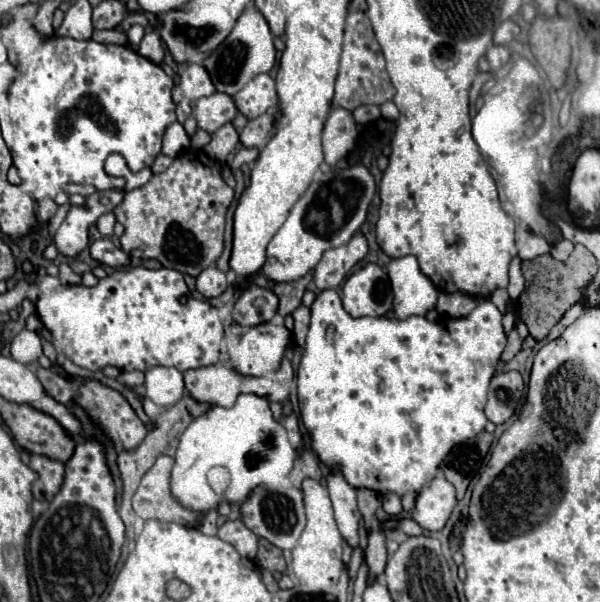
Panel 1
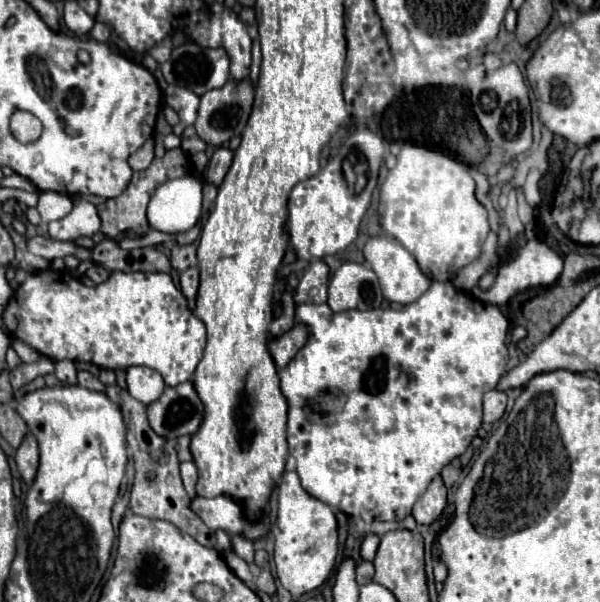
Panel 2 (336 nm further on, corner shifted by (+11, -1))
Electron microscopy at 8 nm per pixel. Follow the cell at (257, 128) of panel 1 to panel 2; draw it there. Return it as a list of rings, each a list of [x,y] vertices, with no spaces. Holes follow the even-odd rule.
[[[219,147],[213,153],[211,161],[209,161],[209,167],[205,171],[205,181],[211,183],[211,185],[215,185],[215,187],[219,187],[221,181],[225,179],[225,173],[229,171],[231,161],[233,161],[233,151],[227,149],[227,147]]]

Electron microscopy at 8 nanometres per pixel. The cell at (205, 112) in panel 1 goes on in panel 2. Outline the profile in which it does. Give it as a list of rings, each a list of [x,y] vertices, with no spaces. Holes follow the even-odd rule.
[[[229,79],[221,89],[211,89],[209,93],[205,93],[201,97],[199,115],[195,121],[197,135],[209,145],[215,145],[215,147],[227,145],[235,135],[239,135],[245,129],[251,113],[251,105],[253,105],[253,95],[255,95],[255,89],[249,79],[243,79],[243,81]]]

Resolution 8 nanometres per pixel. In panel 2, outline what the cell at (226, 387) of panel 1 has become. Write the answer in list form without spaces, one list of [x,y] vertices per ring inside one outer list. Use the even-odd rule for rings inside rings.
[[[191,381],[177,387],[167,387],[163,395],[147,405],[147,419],[151,429],[165,439],[179,439],[193,435],[201,423],[203,405]]]

